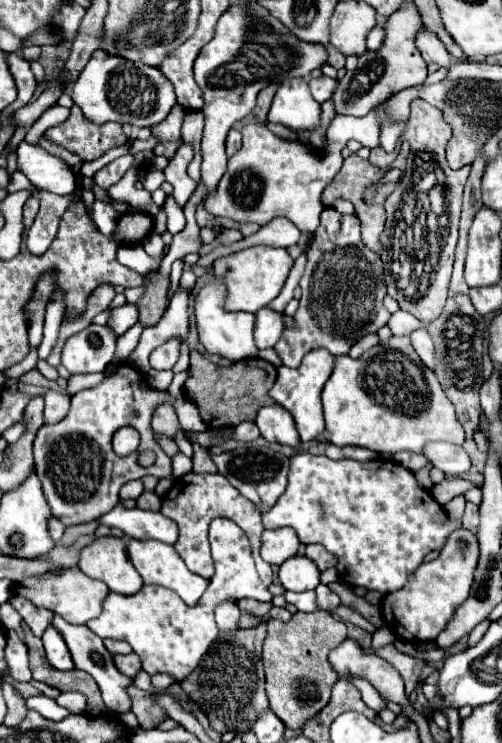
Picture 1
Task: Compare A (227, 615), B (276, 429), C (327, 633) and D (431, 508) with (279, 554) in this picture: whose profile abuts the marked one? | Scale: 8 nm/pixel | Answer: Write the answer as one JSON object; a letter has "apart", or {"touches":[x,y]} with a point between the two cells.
{"A":"apart","B":"apart","C":"apart","D":{"touches":[289,528]}}

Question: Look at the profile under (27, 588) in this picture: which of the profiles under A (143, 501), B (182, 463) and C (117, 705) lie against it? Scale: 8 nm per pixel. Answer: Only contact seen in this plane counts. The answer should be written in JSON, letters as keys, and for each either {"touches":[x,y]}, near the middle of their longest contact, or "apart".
{"A":"apart","B":"apart","C":{"touches":[68,621]}}

